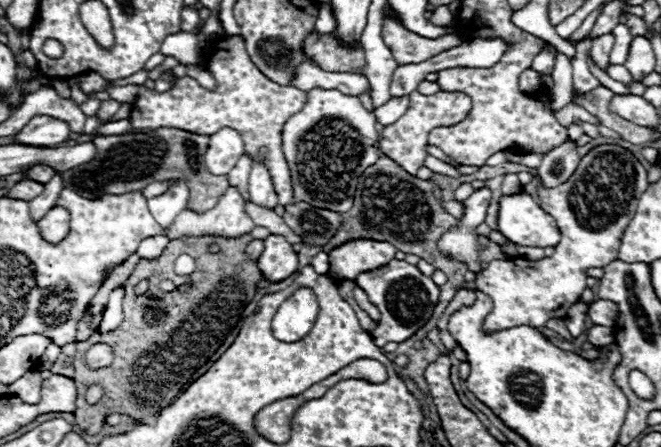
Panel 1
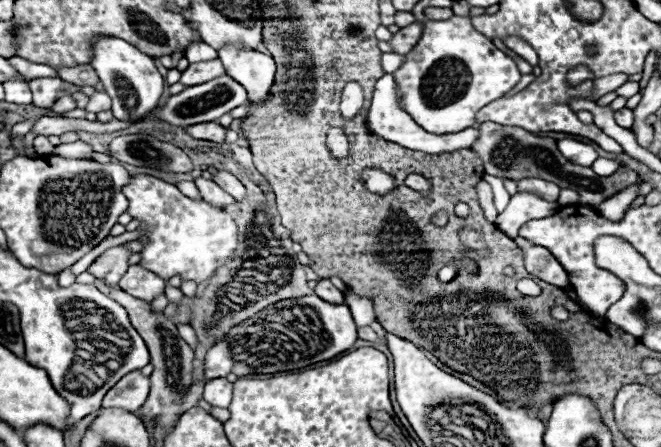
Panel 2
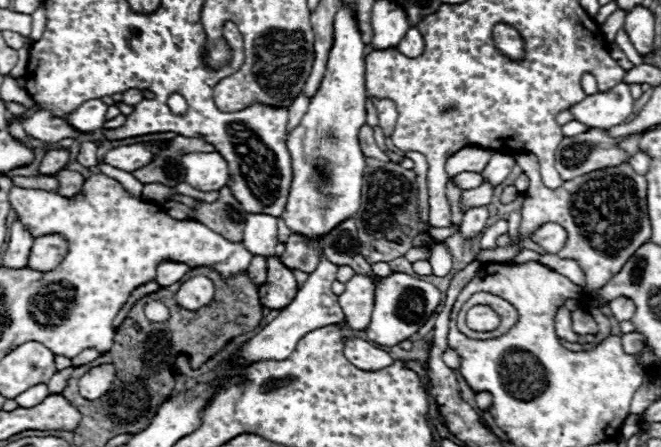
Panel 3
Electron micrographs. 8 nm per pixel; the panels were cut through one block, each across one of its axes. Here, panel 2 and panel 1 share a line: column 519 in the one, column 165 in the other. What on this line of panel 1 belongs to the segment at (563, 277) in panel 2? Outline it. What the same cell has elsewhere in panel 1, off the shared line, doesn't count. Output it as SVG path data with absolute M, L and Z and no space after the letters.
M150 236L150 238L144 238L138 246L138 254L142 258L154 258L154 256L160 256L162 250L166 248L168 244L168 238L166 236Z

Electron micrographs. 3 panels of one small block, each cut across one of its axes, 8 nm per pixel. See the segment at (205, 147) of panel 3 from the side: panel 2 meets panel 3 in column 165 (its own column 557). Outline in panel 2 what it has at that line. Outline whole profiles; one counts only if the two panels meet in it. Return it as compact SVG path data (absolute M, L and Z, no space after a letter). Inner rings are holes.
M492 122L480 124L480 138L472 146L478 156L484 162L484 172L490 176L498 178L508 178L508 180L522 180L522 178L544 178L550 180L562 188L574 188L580 194L580 204L584 206L600 206L604 200L610 196L626 190L638 180L638 174L628 170L628 168L618 168L612 176L598 176L592 168L584 168L578 164L570 164L556 148L554 138L542 138L534 136L522 128L516 126L500 126ZM598 176L598 182L596 182Z

